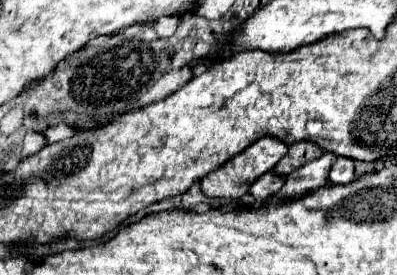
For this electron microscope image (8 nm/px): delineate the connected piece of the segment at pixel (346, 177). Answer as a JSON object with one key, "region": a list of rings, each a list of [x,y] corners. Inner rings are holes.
{"region":[[[338,157],[330,169],[330,181],[338,185],[346,185],[354,181],[354,161]]]}

